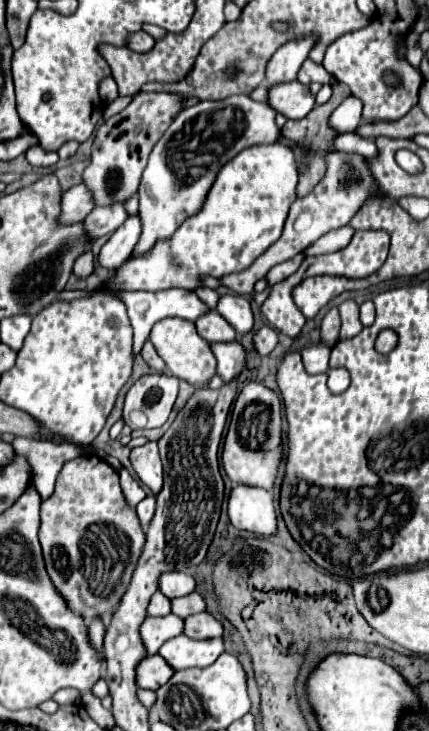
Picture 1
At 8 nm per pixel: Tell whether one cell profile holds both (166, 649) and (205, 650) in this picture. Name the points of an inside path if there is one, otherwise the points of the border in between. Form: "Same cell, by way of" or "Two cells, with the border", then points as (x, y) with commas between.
Same cell, by way of (180, 652)

